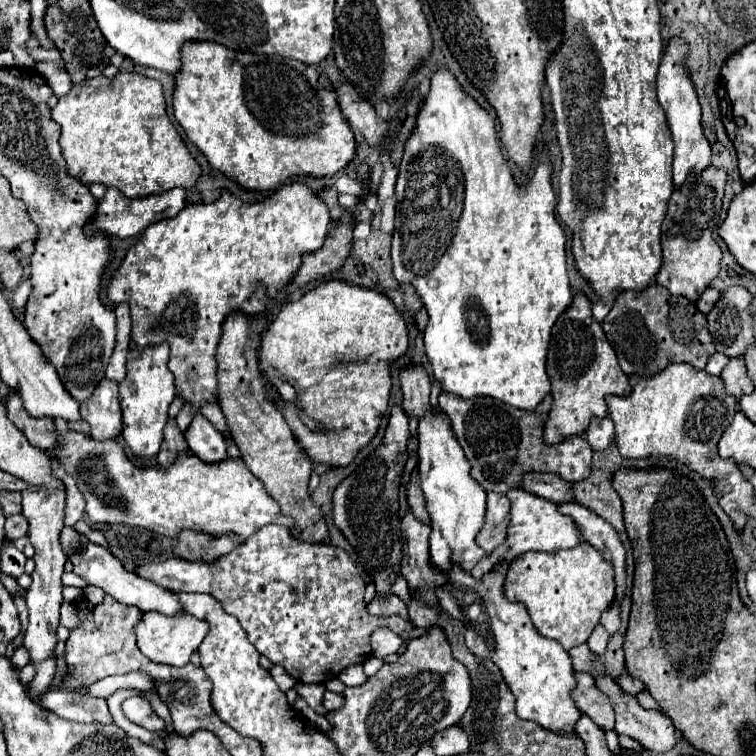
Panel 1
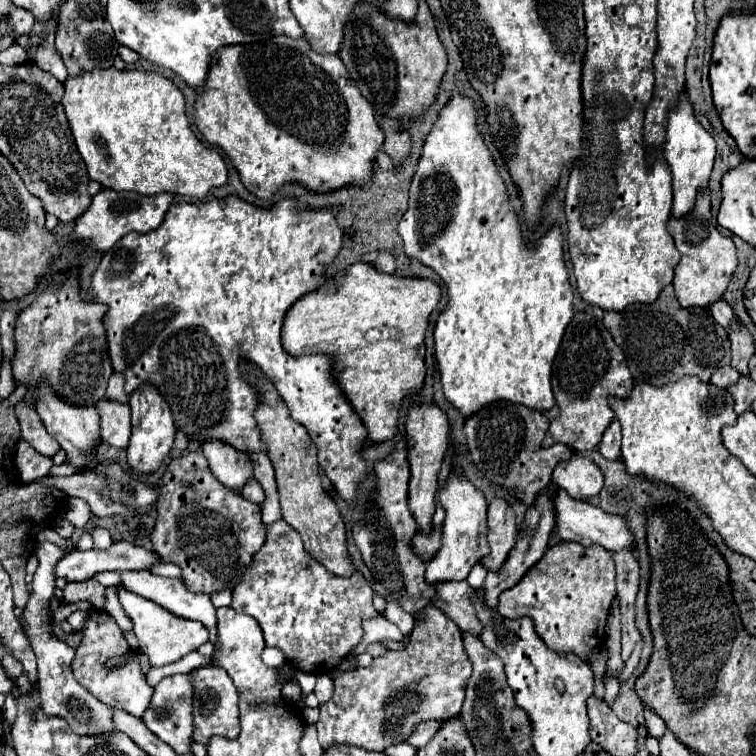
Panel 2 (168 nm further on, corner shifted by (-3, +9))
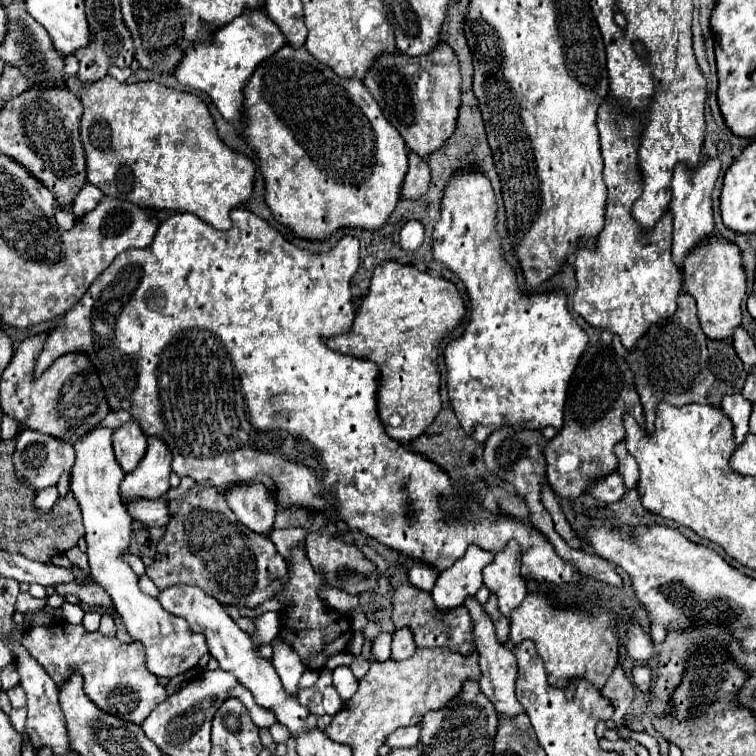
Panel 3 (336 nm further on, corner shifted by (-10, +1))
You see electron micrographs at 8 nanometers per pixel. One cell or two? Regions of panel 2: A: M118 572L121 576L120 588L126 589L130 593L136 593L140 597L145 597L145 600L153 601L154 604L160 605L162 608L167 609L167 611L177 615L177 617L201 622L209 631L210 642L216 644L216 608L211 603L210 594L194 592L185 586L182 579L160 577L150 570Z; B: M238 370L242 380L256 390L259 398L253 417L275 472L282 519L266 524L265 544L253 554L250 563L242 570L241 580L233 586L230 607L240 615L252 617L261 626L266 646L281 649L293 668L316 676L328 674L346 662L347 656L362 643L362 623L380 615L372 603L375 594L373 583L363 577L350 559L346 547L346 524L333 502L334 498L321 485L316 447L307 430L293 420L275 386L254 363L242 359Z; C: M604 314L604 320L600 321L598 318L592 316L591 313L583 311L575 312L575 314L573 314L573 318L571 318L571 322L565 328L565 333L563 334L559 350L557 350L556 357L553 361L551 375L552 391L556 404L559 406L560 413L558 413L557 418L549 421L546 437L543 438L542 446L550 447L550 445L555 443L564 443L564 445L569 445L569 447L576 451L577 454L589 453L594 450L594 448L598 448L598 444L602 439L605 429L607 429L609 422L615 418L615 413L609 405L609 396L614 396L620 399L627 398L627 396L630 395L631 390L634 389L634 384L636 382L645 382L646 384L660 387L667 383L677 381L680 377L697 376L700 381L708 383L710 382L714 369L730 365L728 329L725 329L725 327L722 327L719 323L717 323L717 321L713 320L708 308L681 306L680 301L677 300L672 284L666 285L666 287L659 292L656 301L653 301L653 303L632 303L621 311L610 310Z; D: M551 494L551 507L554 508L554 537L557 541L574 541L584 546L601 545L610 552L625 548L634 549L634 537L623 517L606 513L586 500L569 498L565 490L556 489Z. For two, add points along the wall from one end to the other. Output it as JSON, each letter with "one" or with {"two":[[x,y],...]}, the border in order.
{"A":"one","B":{"two":[[282,517],[298,534],[303,547],[329,571],[348,576],[353,569],[356,569]]},"C":{"two":[[603,321],[603,325],[621,349],[628,371],[635,382]]},"D":"one"}

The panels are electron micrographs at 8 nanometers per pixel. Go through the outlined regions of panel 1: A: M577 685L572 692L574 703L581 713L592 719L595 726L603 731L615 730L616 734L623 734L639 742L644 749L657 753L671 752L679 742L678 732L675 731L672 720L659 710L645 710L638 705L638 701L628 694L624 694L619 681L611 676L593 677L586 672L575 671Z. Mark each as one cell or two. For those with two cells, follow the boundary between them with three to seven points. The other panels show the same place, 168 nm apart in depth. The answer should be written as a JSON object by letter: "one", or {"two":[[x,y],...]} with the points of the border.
{"A":{"two":[[595,677],[595,685],[605,694],[613,709],[614,729]]}}

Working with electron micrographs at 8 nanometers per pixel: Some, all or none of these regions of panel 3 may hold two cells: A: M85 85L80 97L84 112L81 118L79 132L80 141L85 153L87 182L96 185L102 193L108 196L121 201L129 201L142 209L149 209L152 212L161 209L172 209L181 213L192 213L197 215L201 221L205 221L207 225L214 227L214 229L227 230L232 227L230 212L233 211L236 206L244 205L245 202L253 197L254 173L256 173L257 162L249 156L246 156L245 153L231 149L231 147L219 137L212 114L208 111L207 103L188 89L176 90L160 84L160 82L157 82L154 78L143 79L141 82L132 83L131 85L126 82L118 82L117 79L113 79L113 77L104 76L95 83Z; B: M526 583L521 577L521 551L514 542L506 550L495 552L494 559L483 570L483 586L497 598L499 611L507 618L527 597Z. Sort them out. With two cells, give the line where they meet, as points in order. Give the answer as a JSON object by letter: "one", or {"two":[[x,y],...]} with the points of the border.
{"A":"one","B":"one"}

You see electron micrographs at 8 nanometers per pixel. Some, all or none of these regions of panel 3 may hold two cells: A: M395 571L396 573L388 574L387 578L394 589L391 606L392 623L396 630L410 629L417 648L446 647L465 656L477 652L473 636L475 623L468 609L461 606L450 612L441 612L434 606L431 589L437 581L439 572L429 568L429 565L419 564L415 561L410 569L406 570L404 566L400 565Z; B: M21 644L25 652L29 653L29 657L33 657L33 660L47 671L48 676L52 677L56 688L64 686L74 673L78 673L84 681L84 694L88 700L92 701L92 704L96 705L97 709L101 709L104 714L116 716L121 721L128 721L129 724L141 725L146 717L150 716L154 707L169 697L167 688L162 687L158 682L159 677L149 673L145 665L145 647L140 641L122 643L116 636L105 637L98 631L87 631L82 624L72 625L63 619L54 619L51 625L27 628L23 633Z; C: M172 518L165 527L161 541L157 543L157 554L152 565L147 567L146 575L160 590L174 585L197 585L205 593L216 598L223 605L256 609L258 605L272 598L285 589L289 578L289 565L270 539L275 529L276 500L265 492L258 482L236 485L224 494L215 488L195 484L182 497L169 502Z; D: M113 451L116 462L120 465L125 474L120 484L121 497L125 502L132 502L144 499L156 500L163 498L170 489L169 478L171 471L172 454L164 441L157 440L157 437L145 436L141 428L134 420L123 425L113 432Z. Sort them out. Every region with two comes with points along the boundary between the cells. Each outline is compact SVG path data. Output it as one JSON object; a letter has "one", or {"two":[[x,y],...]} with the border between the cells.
{"A":{"two":[[407,570],[407,580],[413,586],[430,592]]},"B":"one","C":{"two":[[223,494],[228,507],[237,520],[252,531],[268,536]]},"D":{"two":[[147,436],[145,453],[139,462],[125,474]]}}

